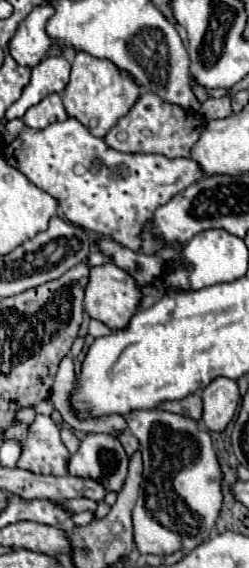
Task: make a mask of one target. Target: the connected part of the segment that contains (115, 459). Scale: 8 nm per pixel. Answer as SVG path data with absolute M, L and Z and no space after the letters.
M87 434L69 460L69 474L93 478L109 492L119 492L127 478L129 458L121 442L111 434Z

